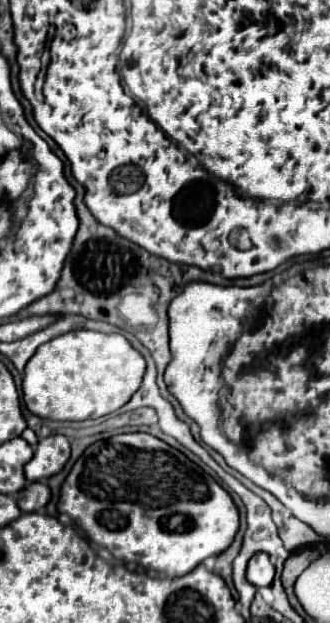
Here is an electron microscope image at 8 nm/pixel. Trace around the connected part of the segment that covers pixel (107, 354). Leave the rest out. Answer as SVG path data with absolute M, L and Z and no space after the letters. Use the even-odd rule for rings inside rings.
M67 332L37 348L25 366L23 400L35 416L49 420L99 418L119 410L139 388L143 374L143 356L121 334Z

